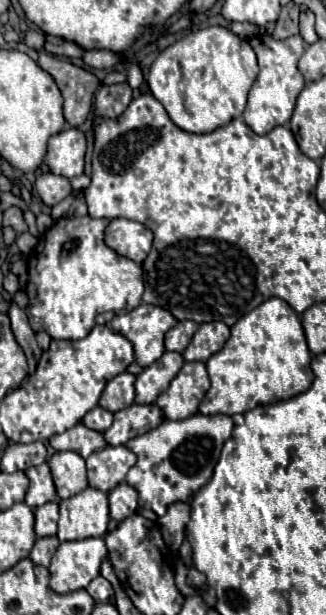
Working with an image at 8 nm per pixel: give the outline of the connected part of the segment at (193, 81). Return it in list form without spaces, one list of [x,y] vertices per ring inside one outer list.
[[[209,26],[209,28],[195,30],[187,36],[183,36],[181,40],[177,40],[175,44],[167,46],[157,56],[157,60],[151,64],[147,84],[153,92],[153,96],[167,110],[169,118],[181,130],[191,132],[191,134],[209,134],[209,132],[229,124],[231,120],[243,116],[243,110],[247,104],[247,94],[253,86],[257,72],[259,72],[259,66],[257,66],[255,52],[245,40],[241,40],[239,36],[235,36],[233,32],[229,32],[223,26]]]

